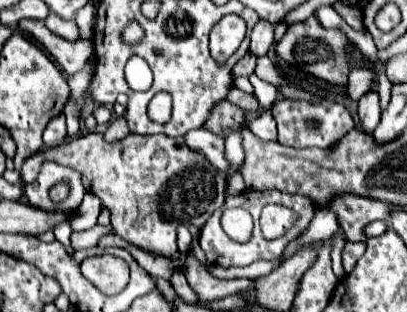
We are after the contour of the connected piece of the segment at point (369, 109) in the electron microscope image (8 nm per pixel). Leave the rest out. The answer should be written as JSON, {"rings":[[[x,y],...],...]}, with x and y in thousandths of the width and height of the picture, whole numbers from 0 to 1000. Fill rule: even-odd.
{"rings":[[[907,295],[897,301],[887,321],[882,321],[882,385],[887,385],[887,404],[897,417],[897,429],[912,429],[931,391],[931,372],[936,372],[936,353],[931,353],[931,308],[926,295]]]}

